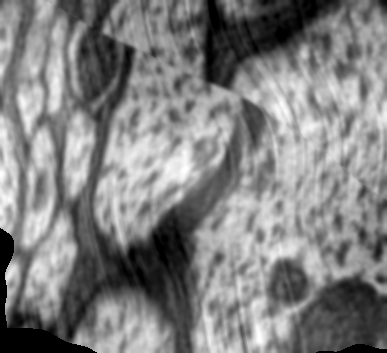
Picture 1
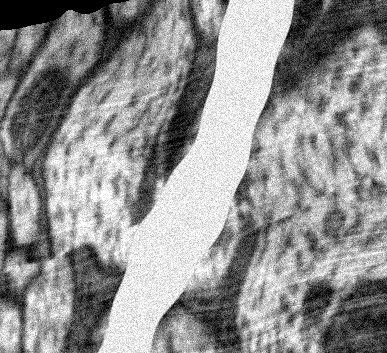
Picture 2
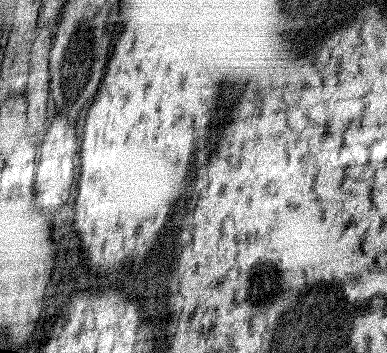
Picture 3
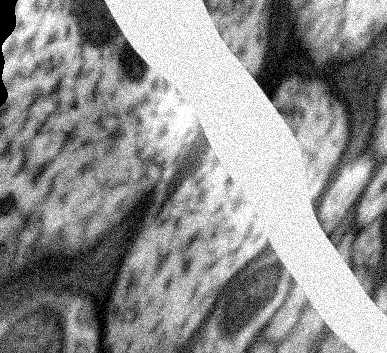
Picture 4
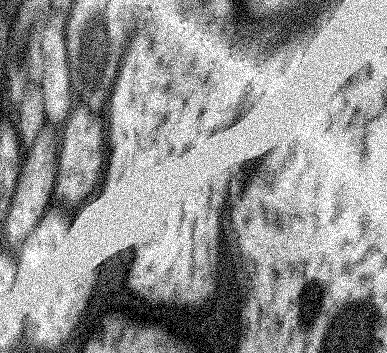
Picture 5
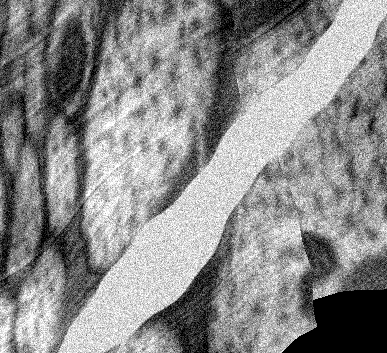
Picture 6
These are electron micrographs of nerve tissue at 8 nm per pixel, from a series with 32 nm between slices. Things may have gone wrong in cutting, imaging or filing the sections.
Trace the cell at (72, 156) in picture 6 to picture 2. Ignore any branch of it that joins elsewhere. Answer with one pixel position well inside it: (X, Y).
(25, 204)

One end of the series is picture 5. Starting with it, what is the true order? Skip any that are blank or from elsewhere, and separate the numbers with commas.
5, 6, 3, 1, 4, 2

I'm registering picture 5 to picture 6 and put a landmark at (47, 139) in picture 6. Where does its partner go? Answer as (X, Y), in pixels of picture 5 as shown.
(66, 124)

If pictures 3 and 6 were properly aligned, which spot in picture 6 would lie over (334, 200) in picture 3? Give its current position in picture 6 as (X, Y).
(372, 178)

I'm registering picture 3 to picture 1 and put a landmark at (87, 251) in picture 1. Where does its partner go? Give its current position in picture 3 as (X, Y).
(65, 256)

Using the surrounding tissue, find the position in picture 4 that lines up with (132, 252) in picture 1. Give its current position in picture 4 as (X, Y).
(307, 71)

